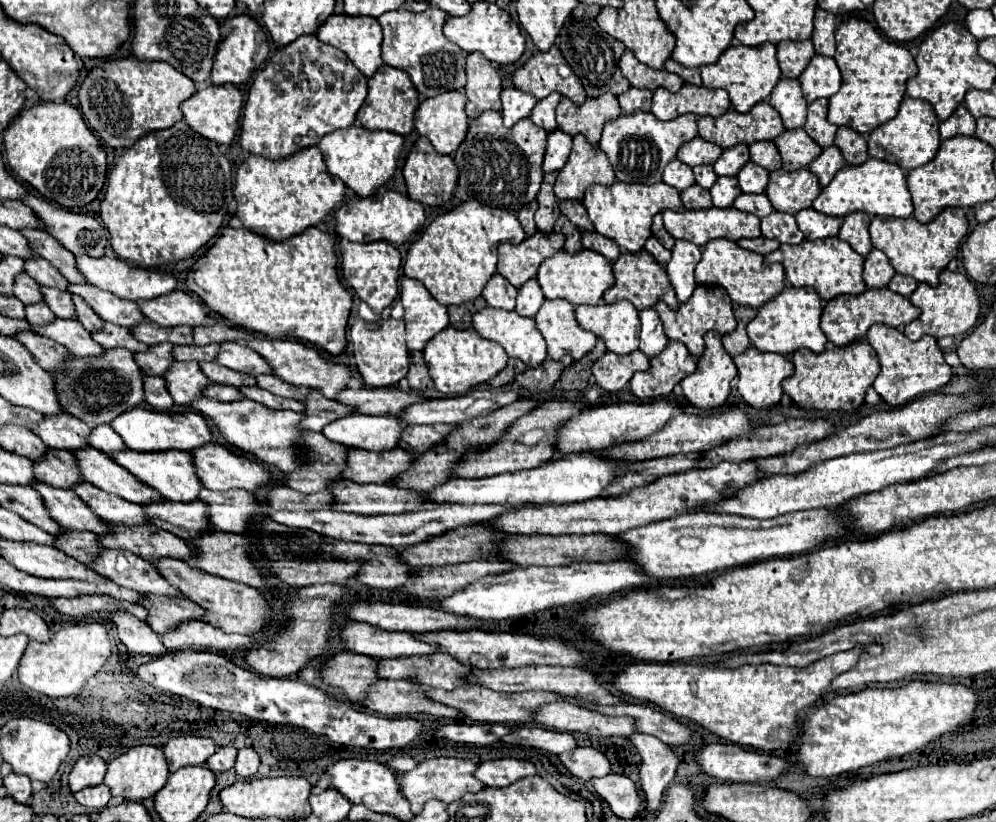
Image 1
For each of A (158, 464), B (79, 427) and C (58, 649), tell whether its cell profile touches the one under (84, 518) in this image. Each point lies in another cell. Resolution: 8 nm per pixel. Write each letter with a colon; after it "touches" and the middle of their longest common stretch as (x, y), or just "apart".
A: apart
B: apart
C: apart

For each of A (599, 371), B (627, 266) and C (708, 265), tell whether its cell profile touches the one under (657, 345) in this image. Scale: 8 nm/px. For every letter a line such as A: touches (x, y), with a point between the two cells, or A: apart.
A: touches (643, 353)
B: touches (646, 308)
C: apart

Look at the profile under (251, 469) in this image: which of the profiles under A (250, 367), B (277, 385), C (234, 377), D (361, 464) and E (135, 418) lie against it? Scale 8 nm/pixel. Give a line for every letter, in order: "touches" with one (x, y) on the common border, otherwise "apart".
A: apart
B: apart
C: apart
D: apart
E: touches (202, 445)

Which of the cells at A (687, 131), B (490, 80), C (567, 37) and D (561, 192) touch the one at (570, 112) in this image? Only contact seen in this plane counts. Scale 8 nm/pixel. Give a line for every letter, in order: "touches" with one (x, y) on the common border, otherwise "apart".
A: touches (603, 128)
B: apart
C: touches (602, 95)
D: touches (587, 140)

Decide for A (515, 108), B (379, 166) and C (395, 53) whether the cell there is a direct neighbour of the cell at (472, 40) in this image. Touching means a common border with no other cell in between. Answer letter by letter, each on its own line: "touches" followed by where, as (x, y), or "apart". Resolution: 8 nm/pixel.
A: apart
B: apart
C: touches (450, 39)

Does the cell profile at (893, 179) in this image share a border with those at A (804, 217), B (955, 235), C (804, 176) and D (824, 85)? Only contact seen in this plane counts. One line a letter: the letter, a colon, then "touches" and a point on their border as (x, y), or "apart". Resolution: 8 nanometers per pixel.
A: touches (825, 214)
B: touches (892, 217)
C: touches (816, 197)
D: apart

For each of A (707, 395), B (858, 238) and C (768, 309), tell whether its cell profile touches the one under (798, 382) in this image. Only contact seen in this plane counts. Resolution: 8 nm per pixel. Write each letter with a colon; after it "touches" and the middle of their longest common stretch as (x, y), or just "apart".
A: apart
B: apart
C: touches (809, 351)

